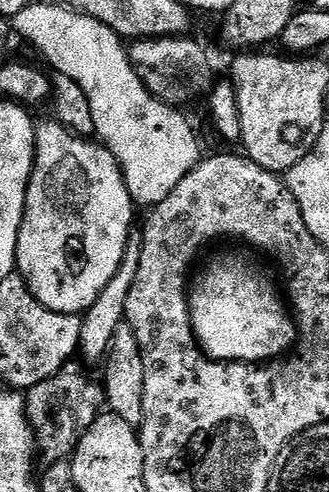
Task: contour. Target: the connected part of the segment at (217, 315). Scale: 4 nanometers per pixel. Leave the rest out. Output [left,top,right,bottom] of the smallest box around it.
[188,256,300,363]

